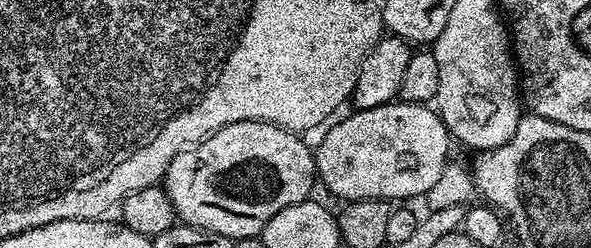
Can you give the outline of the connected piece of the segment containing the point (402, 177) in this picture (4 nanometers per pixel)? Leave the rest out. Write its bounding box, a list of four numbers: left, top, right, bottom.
[314,100,449,202]

